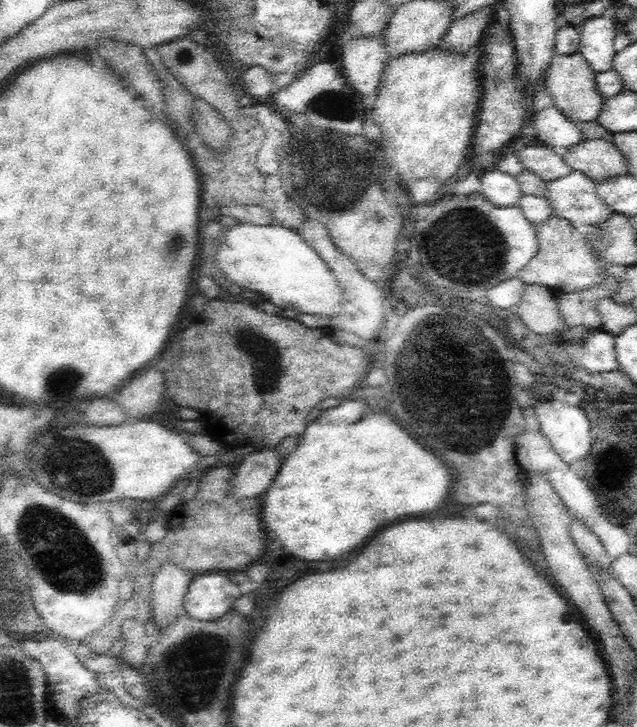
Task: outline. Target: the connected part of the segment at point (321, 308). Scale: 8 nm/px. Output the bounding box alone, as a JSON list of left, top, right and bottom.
[216,220,344,320]

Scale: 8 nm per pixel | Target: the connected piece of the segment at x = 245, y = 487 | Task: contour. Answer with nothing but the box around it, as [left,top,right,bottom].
[234,448,284,498]

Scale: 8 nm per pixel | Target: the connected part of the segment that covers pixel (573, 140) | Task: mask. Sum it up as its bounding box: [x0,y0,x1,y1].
[532,106,584,150]

